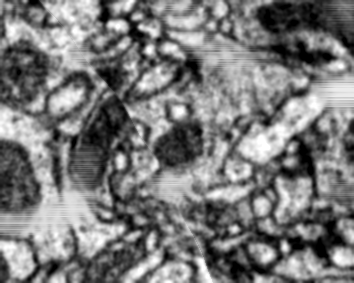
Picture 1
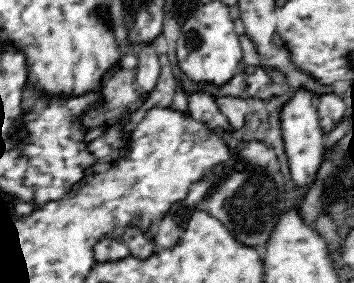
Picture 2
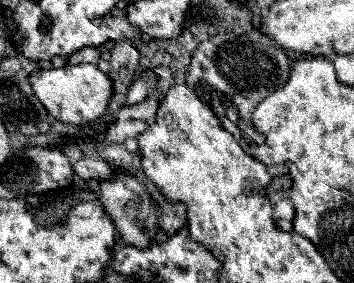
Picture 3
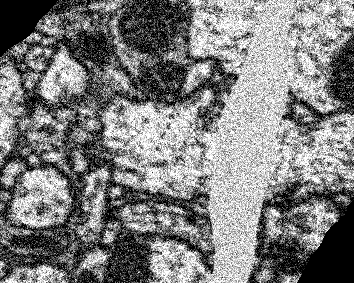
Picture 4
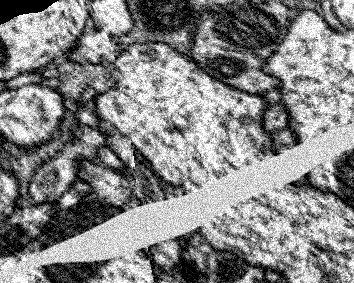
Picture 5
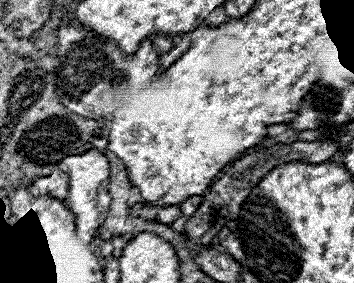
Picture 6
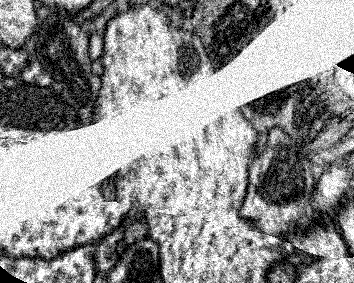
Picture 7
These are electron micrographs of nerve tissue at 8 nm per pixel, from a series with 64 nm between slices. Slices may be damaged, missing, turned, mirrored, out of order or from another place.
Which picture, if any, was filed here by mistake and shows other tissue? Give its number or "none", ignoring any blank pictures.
1

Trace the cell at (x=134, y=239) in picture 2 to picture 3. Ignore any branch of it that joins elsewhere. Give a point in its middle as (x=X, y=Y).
(x=280, y=189)

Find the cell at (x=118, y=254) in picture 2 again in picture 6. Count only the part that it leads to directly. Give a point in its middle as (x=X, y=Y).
(x=238, y=6)

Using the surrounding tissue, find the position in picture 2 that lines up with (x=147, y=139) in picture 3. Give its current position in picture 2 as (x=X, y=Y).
(x=182, y=112)

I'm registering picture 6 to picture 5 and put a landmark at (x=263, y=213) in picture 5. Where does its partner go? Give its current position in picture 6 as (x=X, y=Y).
(x=273, y=50)

